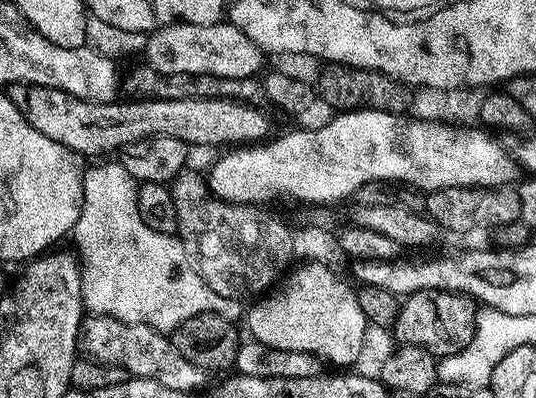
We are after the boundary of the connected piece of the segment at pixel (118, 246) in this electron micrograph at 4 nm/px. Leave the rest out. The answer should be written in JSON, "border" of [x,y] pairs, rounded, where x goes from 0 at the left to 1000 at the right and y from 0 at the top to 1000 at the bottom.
{"border":[[[183,405],[177,420],[162,417],[153,432],[153,462],[157,465],[157,495],[153,497],[153,523],[149,525],[149,545],[142,555],[134,583],[134,603],[146,618],[142,628],[142,648],[149,663],[153,683],[153,769],[162,784],[181,791],[201,791],[209,799],[222,802],[235,812],[267,812],[272,819],[287,822],[289,829],[304,837],[321,837],[338,812],[351,807],[351,796],[371,791],[382,781],[407,781],[414,769],[424,766],[425,751],[418,744],[407,744],[382,714],[375,701],[373,686],[368,681],[362,658],[347,641],[340,608],[325,590],[308,590],[304,580],[284,575],[276,565],[269,565],[269,555],[261,555],[261,525],[257,523],[257,452],[246,445],[246,435],[239,435],[239,425],[231,425],[231,415],[218,405],[207,410],[190,410],[198,405]]]}

